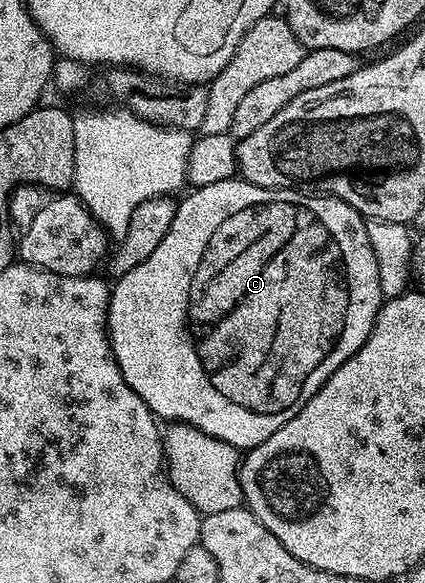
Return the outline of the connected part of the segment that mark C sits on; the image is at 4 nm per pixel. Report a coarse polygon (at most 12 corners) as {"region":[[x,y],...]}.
{"region":[[240,177],[112,284],[158,420],[257,447],[365,344],[366,220]]}

